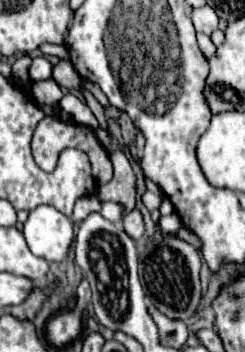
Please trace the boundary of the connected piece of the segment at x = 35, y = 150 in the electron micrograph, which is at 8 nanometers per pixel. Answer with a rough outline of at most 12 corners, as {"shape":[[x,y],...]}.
{"shape":[[46,116],[32,138],[32,156],[55,169],[64,148],[90,156],[98,184],[112,162],[92,128]]}

